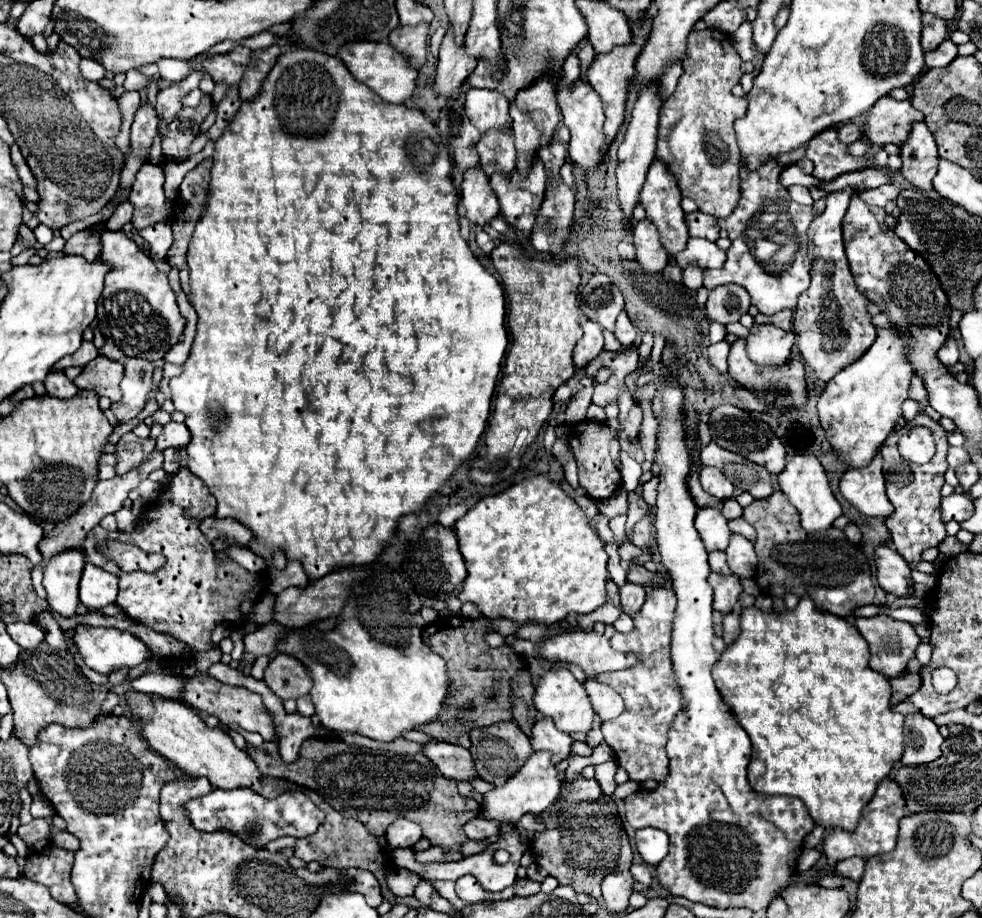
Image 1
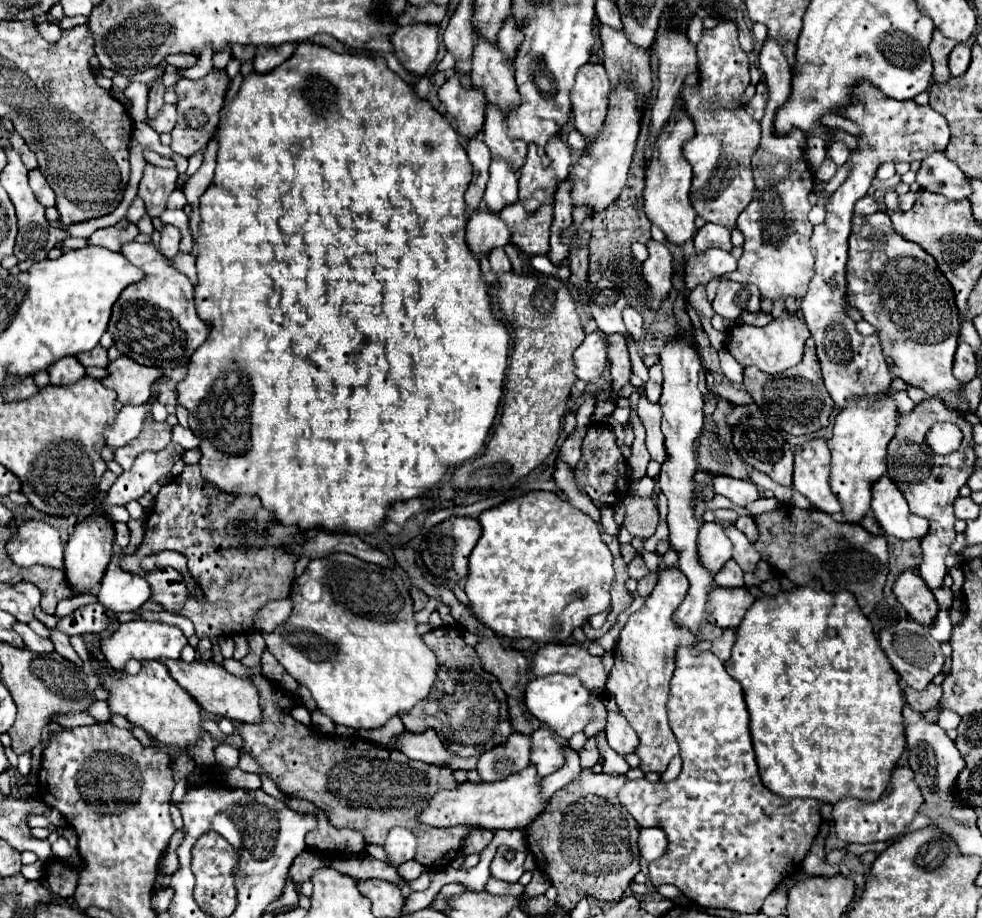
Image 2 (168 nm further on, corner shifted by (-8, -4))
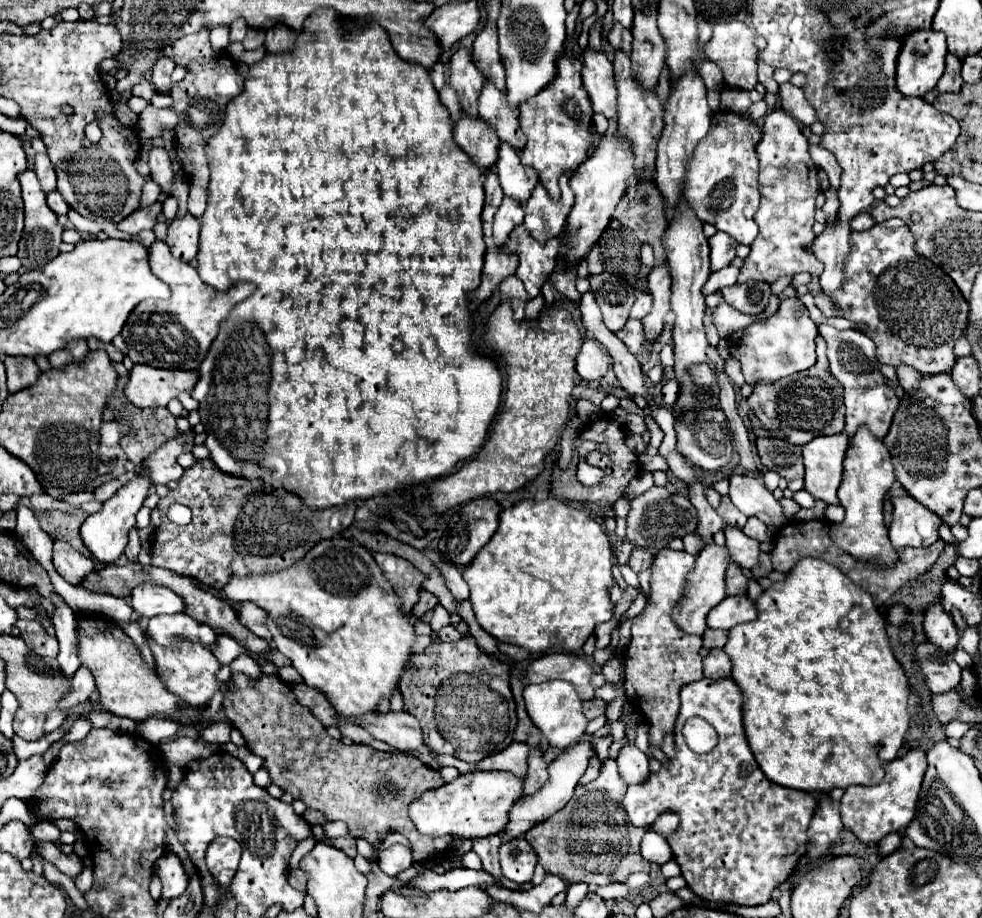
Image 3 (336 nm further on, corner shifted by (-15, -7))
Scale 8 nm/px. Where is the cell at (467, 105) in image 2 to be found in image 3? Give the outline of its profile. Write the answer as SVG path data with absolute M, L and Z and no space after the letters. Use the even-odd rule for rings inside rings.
M467 113L459 117L453 129L455 143L471 157L471 161L485 173L497 163L497 151L499 151L499 139L483 119L473 119Z

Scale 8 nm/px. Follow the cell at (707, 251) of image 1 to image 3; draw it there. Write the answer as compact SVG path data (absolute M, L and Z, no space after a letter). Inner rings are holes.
M733 265L723 267L723 269L715 271L715 273L711 273L709 281L703 287L703 295L711 295L711 293L715 293L715 291L719 291L723 287L735 285L737 283L737 275L739 275L739 269L733 267Z

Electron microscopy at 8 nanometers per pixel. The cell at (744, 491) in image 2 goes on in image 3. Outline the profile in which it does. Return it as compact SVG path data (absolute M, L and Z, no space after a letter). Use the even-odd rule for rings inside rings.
M731 475L729 497L735 503L735 507L745 515L767 513L775 527L781 527L787 523L783 507L779 505L779 501L773 497L773 493L765 487L763 479L759 477Z

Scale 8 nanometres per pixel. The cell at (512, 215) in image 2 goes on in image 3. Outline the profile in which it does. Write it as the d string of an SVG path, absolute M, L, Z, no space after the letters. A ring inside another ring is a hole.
M519 225L511 231L507 249L511 251L511 255L519 257L519 267L515 275L523 281L529 299L537 297L541 293L543 283L549 279L551 271L555 269L559 241L549 239L545 245L535 243L529 231L523 225Z

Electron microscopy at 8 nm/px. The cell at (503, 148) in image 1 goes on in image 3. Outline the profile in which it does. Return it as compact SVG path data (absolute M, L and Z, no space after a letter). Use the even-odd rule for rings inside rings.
M505 197L497 215L495 215L495 225L493 225L493 245L495 247L505 247L509 239L511 227L517 227L523 223L523 207L515 203L515 199Z

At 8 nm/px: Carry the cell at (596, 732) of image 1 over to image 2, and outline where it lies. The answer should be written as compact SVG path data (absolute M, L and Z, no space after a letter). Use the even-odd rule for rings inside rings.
M590 738L586 740L584 748L580 750L580 762L582 762L582 768L592 768L596 762L600 760L600 752L598 752L598 738Z

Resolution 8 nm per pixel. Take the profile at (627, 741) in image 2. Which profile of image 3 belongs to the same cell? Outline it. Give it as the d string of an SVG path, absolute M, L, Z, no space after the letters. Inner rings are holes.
M633 743L625 745L617 757L619 763L619 775L621 779L631 785L631 783L645 783L649 779L649 763L647 755L639 751Z

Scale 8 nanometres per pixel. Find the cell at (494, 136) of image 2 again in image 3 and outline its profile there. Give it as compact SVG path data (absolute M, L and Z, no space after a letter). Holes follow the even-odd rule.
M501 143L499 147L497 177L505 195L511 195L511 199L515 199L519 205L527 203L531 191L537 185L537 173L531 167L521 165L517 151L511 149L507 143Z

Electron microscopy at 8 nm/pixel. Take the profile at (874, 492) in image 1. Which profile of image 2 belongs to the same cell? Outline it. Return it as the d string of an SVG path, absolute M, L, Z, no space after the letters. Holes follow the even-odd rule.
M888 476L872 484L872 512L882 530L894 538L910 540L928 532L928 520L910 514L902 492Z

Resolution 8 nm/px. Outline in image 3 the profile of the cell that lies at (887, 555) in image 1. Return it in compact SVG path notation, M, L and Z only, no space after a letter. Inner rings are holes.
M931 605L925 613L925 633L931 643L935 643L941 651L953 653L959 643L959 631L953 619L945 613L941 605Z

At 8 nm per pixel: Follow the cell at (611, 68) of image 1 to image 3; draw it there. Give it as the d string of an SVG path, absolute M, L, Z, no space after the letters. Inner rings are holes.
M603 135L597 143L597 149L571 177L571 189L575 193L575 205L567 219L567 227L571 227L571 251L567 251L567 255L575 259L571 267L577 267L581 259L585 259L593 245L599 241L601 233L613 219L619 201L625 195L627 177L631 177L633 173L633 153L629 143L625 139L619 139L617 135Z

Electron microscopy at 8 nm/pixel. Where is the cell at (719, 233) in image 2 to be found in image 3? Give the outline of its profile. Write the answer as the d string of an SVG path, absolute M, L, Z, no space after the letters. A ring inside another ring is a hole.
M715 233L709 239L709 245L711 245L711 271L719 271L733 261L737 243L727 233Z

